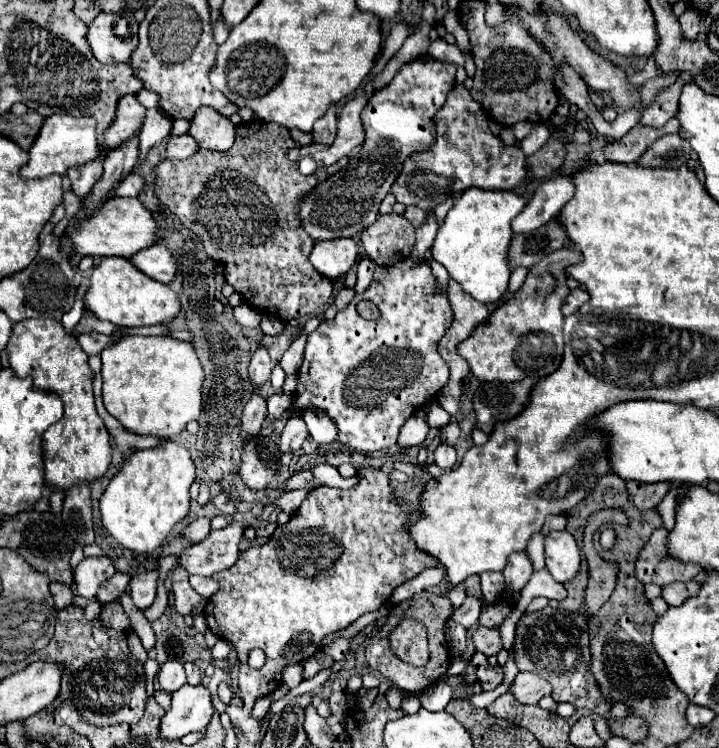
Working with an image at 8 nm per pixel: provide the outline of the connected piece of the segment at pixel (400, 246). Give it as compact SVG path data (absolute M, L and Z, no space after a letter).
M396 212L380 214L376 222L362 232L366 256L380 266L396 264L410 256L414 240L414 226Z

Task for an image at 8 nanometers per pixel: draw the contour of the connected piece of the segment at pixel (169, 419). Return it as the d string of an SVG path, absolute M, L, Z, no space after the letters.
M124 336L102 352L104 406L128 432L174 438L202 412L204 370L188 342L170 336Z

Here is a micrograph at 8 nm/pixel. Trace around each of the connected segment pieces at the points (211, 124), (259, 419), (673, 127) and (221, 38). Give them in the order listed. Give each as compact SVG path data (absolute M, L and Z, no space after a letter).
M200 108L190 120L188 136L196 140L198 148L224 152L234 144L236 126L228 118L220 116L216 110Z
M254 394L248 400L248 404L244 406L244 412L242 412L242 418L240 418L242 440L252 436L252 434L258 434L264 420L266 420L266 398L260 396L260 394Z
M676 116L670 118L670 122L666 126L662 126L660 130L636 124L626 136L622 136L618 140L612 140L612 142L606 142L602 152L604 152L604 158L610 160L610 162L634 164L648 150L648 146L654 140L662 138L664 134L674 134L678 130L680 130L680 122L676 120Z
M220 15L213 29L213 36L217 45L221 45L226 41L229 34L229 29L227 29L228 28L224 25L224 19L222 18L222 15Z

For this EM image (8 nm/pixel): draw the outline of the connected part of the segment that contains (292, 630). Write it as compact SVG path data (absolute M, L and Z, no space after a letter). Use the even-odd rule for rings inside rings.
M370 466L360 468L360 472L362 480L356 488L340 490L320 486L310 490L300 508L290 516L290 522L278 526L266 544L240 552L232 568L212 574L220 588L208 600L204 616L208 628L216 636L228 640L238 652L238 690L246 708L252 708L258 698L270 696L278 688L276 684L280 684L280 672L286 666L308 660L324 636L344 630L366 612L378 610L390 598L394 588L412 580L422 570L438 566L438 562L430 554L418 550L408 536L408 524L418 520L418 512L408 512L404 506L390 500L392 488L388 484L388 474ZM252 648L262 648L266 652L266 664L260 672L250 670L246 664L246 656Z

